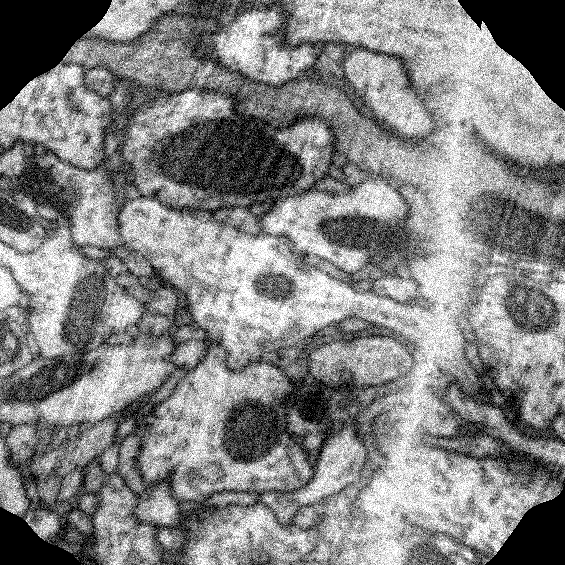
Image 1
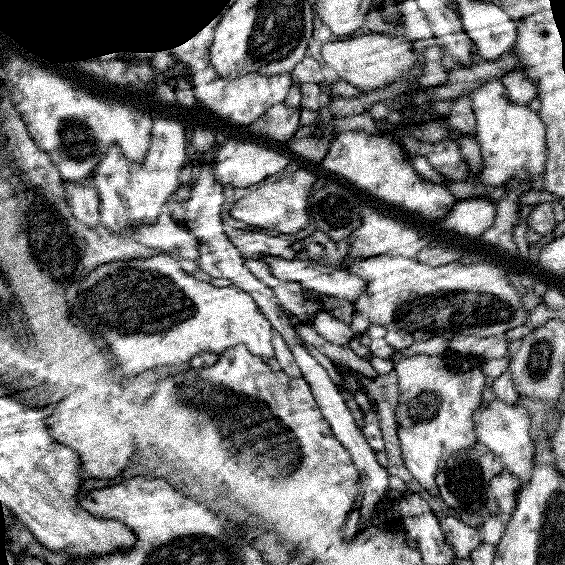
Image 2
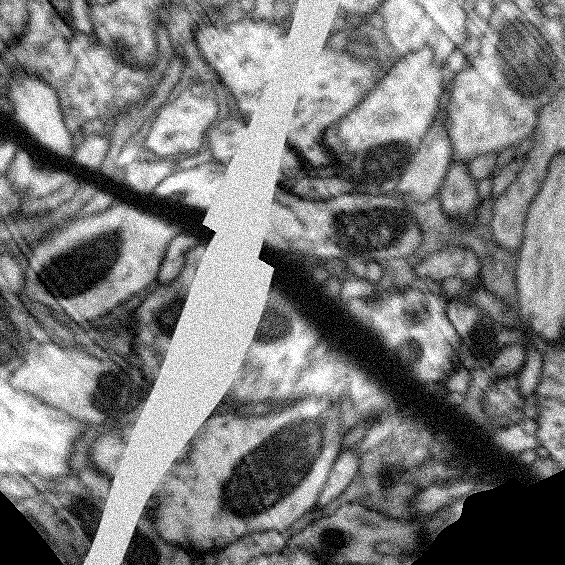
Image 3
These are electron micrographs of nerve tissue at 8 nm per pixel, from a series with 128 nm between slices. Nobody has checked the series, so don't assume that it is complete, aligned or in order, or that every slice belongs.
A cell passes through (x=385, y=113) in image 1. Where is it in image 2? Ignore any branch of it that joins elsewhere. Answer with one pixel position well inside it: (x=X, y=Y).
(x=74, y=421)

